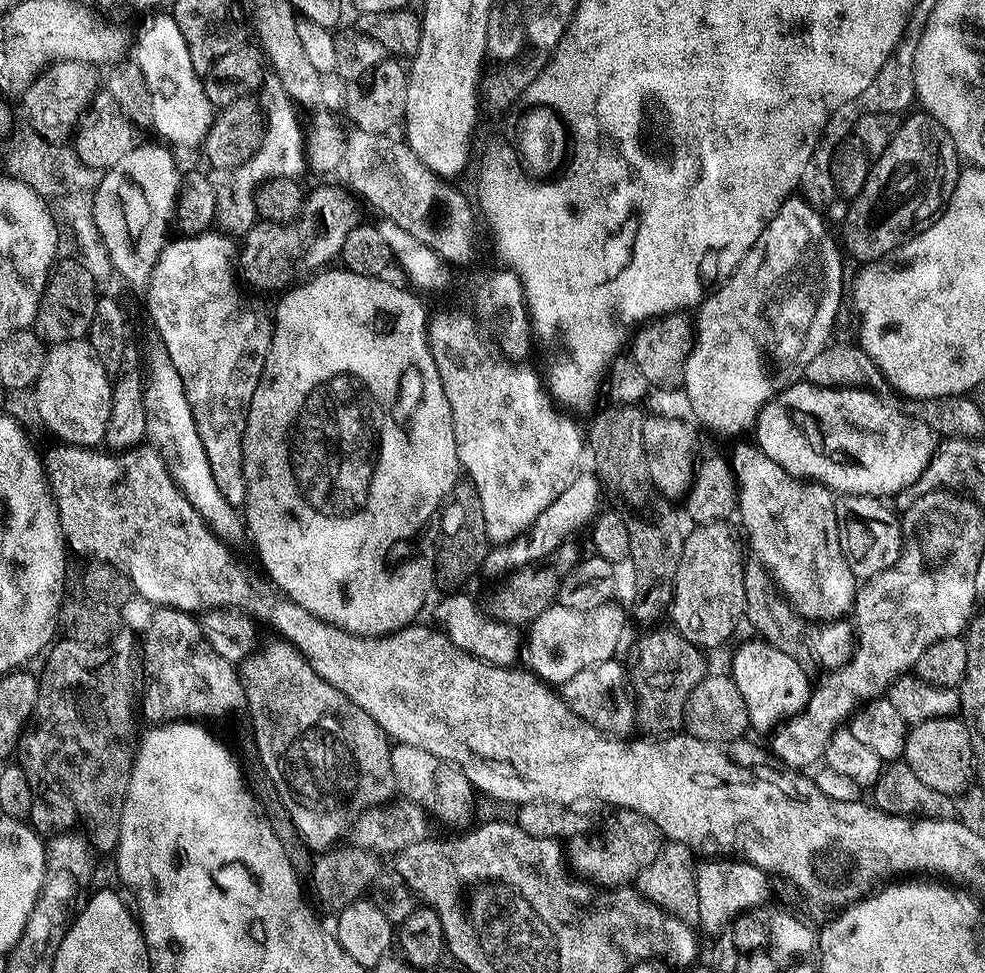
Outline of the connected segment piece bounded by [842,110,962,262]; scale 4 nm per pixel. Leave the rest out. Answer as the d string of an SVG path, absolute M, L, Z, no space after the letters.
M923 110L905 115L900 121L898 134L894 134L893 140L890 141L890 146L886 146L886 150L882 150L882 154L871 161L866 186L862 186L857 196L851 197L849 204L852 205L844 216L843 251L859 262L867 262L880 260L898 245L906 243L944 211L944 206L956 185L956 179L960 176L961 167L962 157L956 151L950 134L946 134L944 127L933 116Z

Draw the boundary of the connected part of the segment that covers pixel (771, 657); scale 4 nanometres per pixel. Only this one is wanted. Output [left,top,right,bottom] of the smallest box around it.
[730,638,814,733]

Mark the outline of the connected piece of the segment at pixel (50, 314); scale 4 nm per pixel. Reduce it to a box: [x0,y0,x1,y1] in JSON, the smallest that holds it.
[33,258,98,345]

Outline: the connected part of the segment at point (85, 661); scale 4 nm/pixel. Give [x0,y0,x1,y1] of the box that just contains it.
[15,627,138,854]

